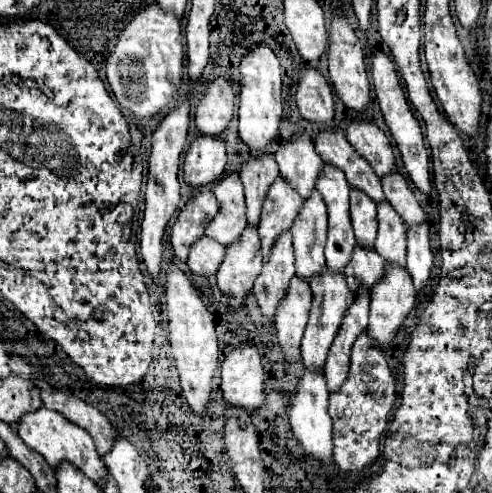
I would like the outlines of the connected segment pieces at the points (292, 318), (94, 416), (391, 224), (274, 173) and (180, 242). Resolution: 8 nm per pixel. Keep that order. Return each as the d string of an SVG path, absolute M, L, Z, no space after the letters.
M290 279L286 287L286 295L282 305L278 305L276 313L276 331L280 339L282 353L286 361L298 361L300 355L300 341L308 323L308 313L312 305L312 293L304 279Z
M42 391L40 395L42 395L46 409L54 409L60 415L66 415L66 419L70 419L78 427L86 429L90 433L90 437L94 439L100 455L108 453L110 447L114 447L116 429L98 409L94 409L92 405L88 405L82 399L78 399L70 393L64 393L64 391L54 391L54 393Z
M386 199L378 205L378 237L374 247L386 261L406 265L406 223L402 223L402 217Z
M272 153L256 155L248 159L240 169L240 179L246 191L246 207L248 207L248 223L258 225L262 201L266 197L268 187L278 177L278 165Z
M210 189L198 191L186 205L180 209L174 227L172 227L172 247L178 259L188 257L190 245L204 235L206 225L218 213L218 201Z

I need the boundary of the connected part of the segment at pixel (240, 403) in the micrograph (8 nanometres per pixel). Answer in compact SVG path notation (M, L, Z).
M254 343L236 347L222 361L222 395L230 407L258 409L264 397L264 367Z

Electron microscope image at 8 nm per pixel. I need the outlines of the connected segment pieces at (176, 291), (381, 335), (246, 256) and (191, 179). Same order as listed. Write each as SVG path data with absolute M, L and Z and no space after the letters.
M170 261L166 269L166 281L164 281L164 293L166 293L166 309L168 309L168 325L170 325L170 345L172 345L172 357L176 361L176 369L180 373L180 383L186 401L194 409L196 417L204 419L202 413L206 411L206 405L210 401L210 381L218 367L218 343L216 343L216 331L214 331L214 315L206 309L202 299L198 297L198 291L192 287L186 273Z
M384 263L384 267L382 283L378 283L370 293L372 301L368 321L370 337L382 347L394 339L398 327L416 303L416 291L406 267L390 267L390 263Z
M246 227L242 239L226 247L222 267L216 273L220 291L228 297L232 309L242 307L248 293L252 291L254 279L262 269L262 251L260 237L256 227Z
M200 135L190 143L184 157L184 181L192 187L202 187L218 181L226 167L226 145L222 137Z

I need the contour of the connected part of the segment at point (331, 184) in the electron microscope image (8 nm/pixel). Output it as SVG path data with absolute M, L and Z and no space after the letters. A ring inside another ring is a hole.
M324 163L322 175L316 183L328 207L328 241L326 241L326 263L332 271L344 271L346 263L352 257L356 239L350 227L350 211L348 211L348 191L346 175L338 171L338 167L330 167Z

